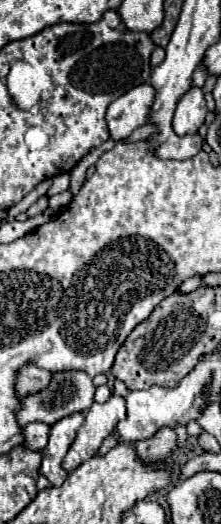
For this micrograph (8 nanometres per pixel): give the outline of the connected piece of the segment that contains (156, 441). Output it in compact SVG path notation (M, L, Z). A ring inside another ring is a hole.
M159 429L153 437L135 443L135 449L143 461L167 459L175 447L177 447L175 429Z

